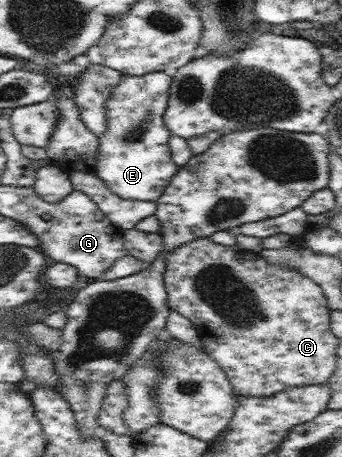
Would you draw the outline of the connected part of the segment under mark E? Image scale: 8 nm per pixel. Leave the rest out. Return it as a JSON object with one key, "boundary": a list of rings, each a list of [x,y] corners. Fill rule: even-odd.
{"boundary":[[[165,73],[122,75],[121,82],[106,100],[107,126],[98,138],[96,175],[119,198],[156,202],[173,175],[177,174],[177,163],[173,162],[169,152],[172,134],[164,125],[171,86],[172,77]]]}

